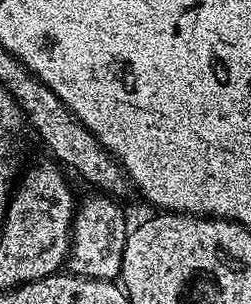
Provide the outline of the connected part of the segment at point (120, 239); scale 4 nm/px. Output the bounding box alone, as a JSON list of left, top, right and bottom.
[67,193,130,280]

